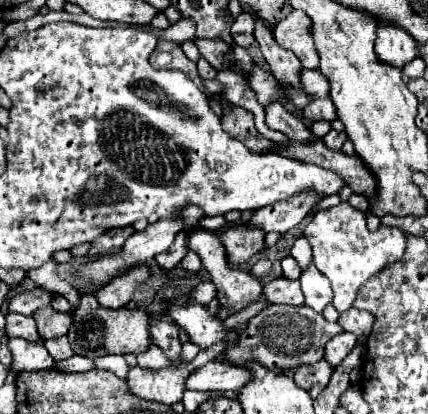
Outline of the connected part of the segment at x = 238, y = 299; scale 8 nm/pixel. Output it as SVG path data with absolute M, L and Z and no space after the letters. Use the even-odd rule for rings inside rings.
M193 230L189 234L189 238L187 238L187 244L189 244L191 250L195 250L201 256L203 266L209 270L209 274L213 278L213 284L219 290L217 292L219 304L221 304L221 308L227 308L229 314L237 314L239 310L247 308L251 302L257 302L261 298L263 286L259 284L259 280L253 278L251 274L243 274L241 270L233 270L231 268L231 264L225 258L225 248L223 248L219 236L215 236L215 232L209 232L209 230Z

